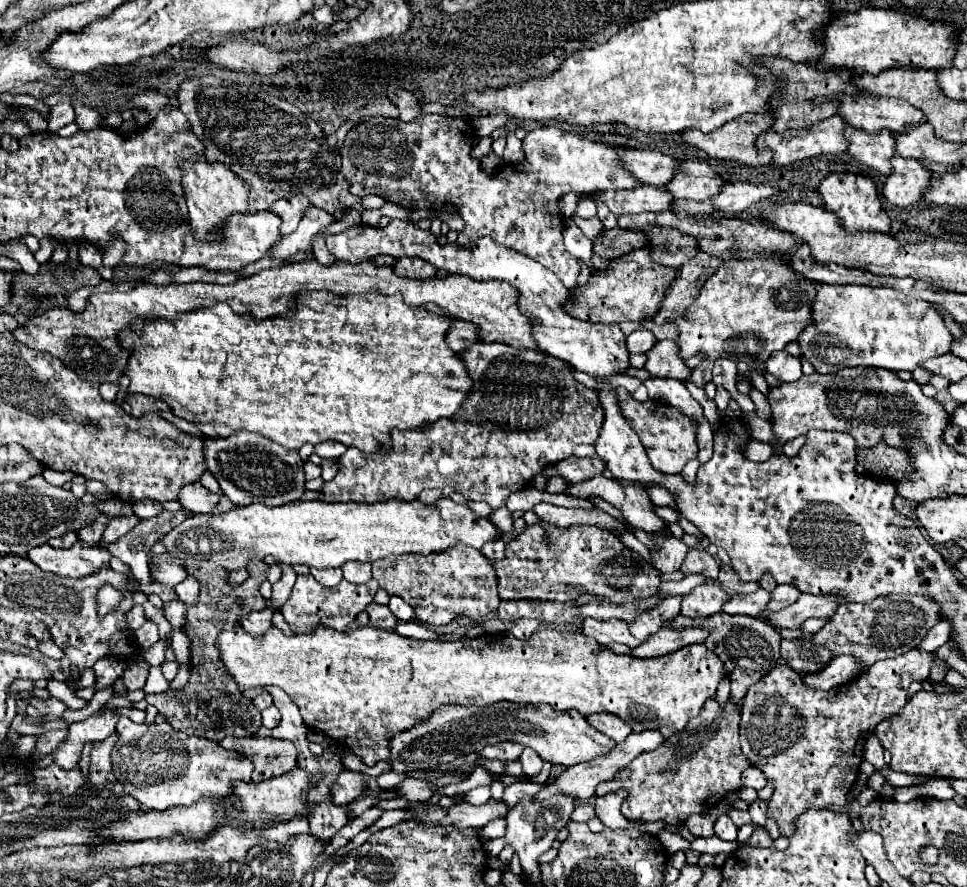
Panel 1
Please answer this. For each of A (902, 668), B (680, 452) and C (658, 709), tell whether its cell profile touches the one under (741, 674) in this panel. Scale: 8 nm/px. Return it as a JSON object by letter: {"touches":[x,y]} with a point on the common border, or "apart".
{"A":{"touches":[758,680]},"B":"apart","C":{"touches":[717,658]}}

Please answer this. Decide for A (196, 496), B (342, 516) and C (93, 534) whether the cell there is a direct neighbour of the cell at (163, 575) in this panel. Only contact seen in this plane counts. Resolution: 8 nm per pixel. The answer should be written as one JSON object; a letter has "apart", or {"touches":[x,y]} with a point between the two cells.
{"A":"apart","B":{"touches":[175,561]},"C":"apart"}

